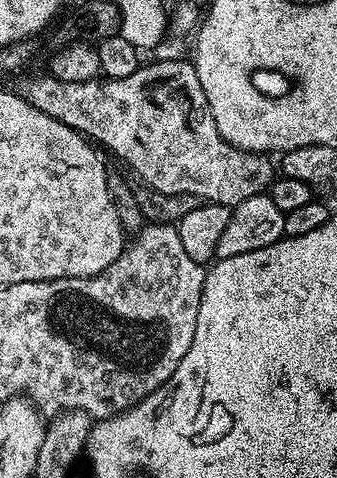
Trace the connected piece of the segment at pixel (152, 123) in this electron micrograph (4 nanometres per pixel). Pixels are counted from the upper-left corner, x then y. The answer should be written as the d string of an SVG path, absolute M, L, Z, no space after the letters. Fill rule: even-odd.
M189 59L158 60L155 64L143 63L132 74L128 74L128 78L116 78L115 80L95 78L88 82L64 82L60 78L49 74L34 77L25 76L23 75L21 77L23 80L16 85L16 91L19 96L23 96L29 104L36 106L36 110L44 110L44 114L48 114L48 118L56 118L60 122L64 122L70 128L75 128L78 132L81 132L83 136L89 138L95 145L101 146L103 149L106 147L112 155L119 156L152 191L159 192L162 196L178 196L183 192L186 196L195 196L195 201L198 202L233 206L244 202L244 198L263 195L269 189L271 182L276 179L276 164L275 161L274 164L270 161L273 159L269 155L240 150L236 146L224 142L224 138L220 138L220 134L216 130L216 122L212 118L209 108L206 107L206 95L200 86L200 78Z

